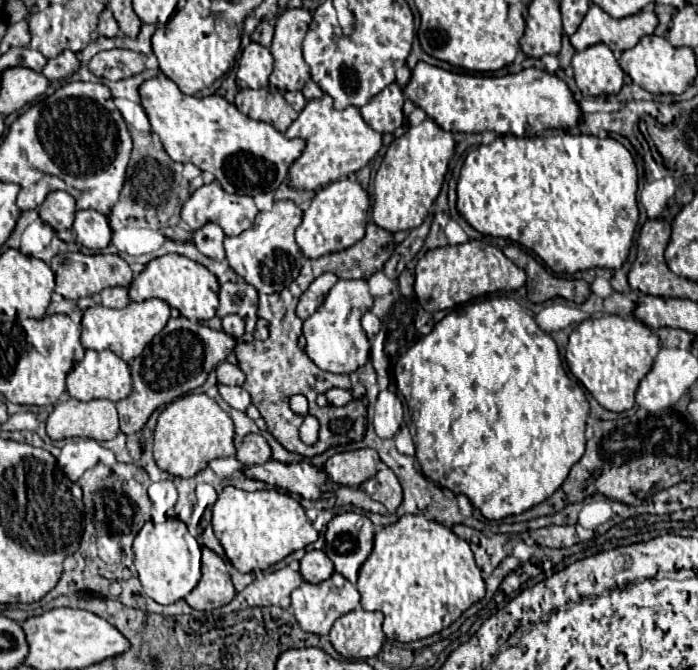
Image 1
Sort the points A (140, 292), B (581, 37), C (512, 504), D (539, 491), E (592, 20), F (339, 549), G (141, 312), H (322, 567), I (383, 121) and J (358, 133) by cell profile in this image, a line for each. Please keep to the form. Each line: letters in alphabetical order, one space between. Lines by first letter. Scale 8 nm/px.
A
B E
C D
F
G
H
I
J

